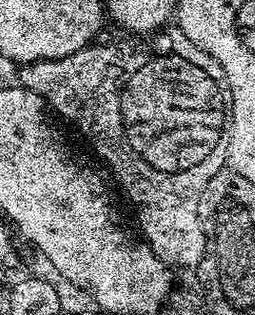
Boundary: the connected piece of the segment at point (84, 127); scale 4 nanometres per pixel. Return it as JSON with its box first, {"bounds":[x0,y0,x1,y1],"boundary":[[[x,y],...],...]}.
{"bounds":[19,26,232,269],"boundary":[[[172,26],[167,30],[161,30],[143,42],[136,42],[140,44],[134,45],[133,48],[128,44],[104,45],[100,43],[93,43],[69,56],[59,56],[57,60],[40,60],[36,64],[23,65],[19,69],[19,87],[29,88],[30,91],[43,96],[50,105],[51,111],[55,115],[57,112],[62,119],[69,120],[90,143],[96,144],[98,151],[104,152],[108,148],[108,156],[112,159],[117,174],[121,176],[120,184],[124,187],[129,202],[136,207],[136,220],[140,223],[141,230],[144,231],[143,239],[152,247],[153,254],[169,266],[177,264],[180,268],[195,269],[202,262],[206,250],[206,234],[198,214],[198,202],[202,198],[202,190],[206,190],[206,182],[210,182],[210,178],[214,178],[214,174],[225,171],[228,164],[226,125],[230,120],[232,88],[228,85],[228,79],[222,66],[218,66],[218,62],[214,58],[210,58],[210,54],[206,54],[206,50],[198,50],[198,46],[194,46],[194,42],[190,42],[190,38],[186,38],[186,34],[182,34],[179,27]]]}

